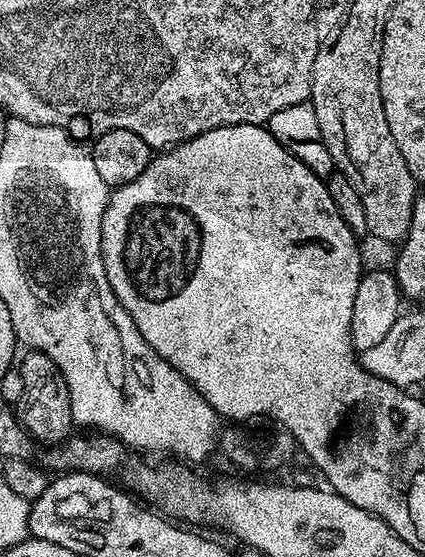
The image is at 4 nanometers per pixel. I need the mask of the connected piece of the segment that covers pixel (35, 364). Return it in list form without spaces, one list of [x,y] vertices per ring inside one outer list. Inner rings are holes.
[[[27,350],[24,353],[17,364],[23,383],[23,396],[17,404],[19,422],[32,440],[40,445],[54,446],[68,439],[73,432],[69,386],[65,386],[65,378],[61,374],[61,370],[57,370],[53,358],[34,350]]]

